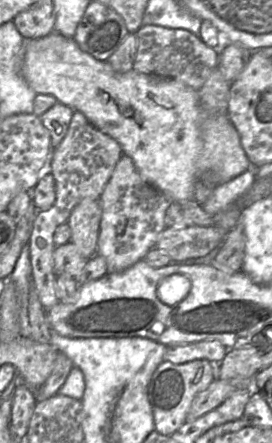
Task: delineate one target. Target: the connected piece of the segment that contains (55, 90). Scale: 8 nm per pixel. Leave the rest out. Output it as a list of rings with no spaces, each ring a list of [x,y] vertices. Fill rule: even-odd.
[[[51,32],[43,37],[26,40],[21,74],[37,94],[54,96],[58,102],[83,113],[91,124],[116,140],[123,154],[133,160],[142,179],[172,201],[194,199],[195,183],[204,171],[216,174],[218,185],[221,185],[252,166],[228,113],[211,112],[203,108],[197,90],[174,79],[143,74],[132,69],[126,73],[117,73],[107,61],[97,60],[84,52],[73,38]]]

